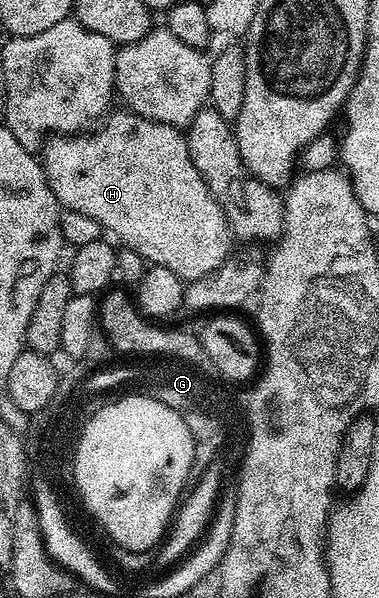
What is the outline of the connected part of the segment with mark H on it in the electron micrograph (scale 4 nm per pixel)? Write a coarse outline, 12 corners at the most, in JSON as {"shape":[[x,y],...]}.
{"shape":[[125,109],[51,136],[63,210],[181,281],[233,254],[185,132]]}

